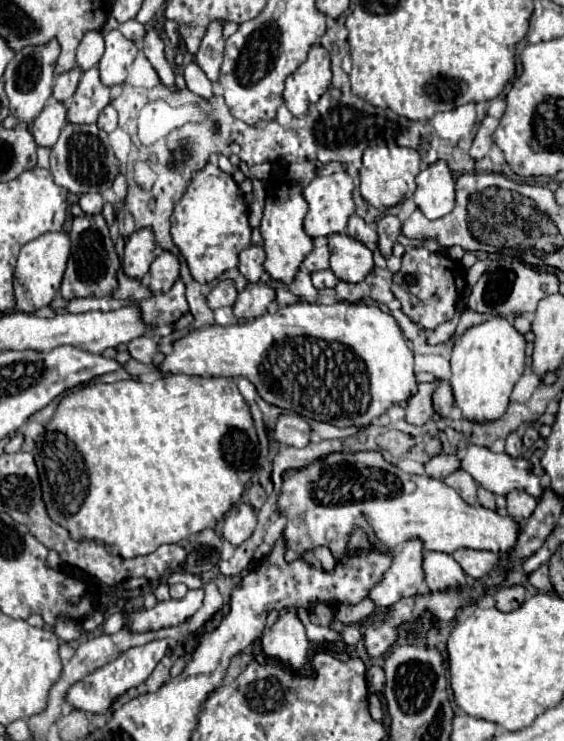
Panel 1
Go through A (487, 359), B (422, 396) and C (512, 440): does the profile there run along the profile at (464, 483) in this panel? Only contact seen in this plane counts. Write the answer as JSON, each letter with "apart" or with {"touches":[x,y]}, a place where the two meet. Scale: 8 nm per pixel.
{"A":"apart","B":"apart","C":"apart"}

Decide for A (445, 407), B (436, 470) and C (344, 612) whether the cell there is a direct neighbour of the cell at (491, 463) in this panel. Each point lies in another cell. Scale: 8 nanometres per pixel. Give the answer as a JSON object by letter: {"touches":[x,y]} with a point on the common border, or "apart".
{"A":"apart","B":{"touches":[458,460]},"C":"apart"}

